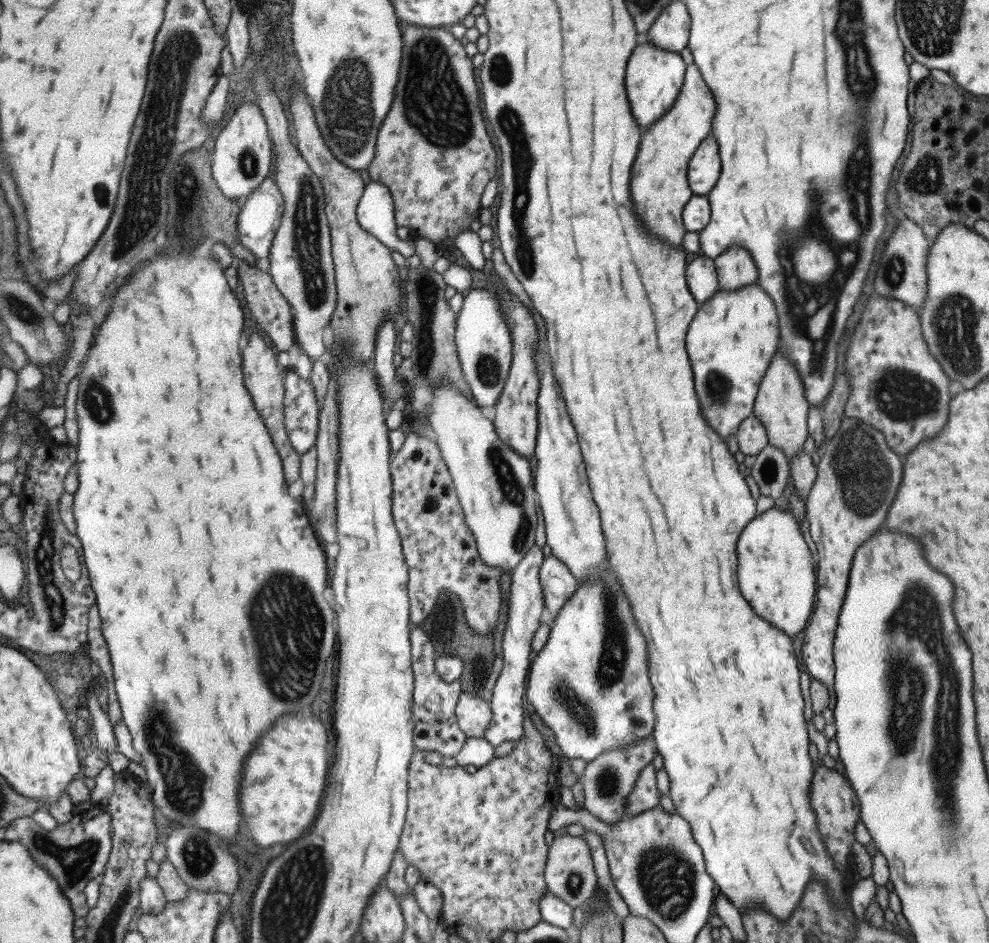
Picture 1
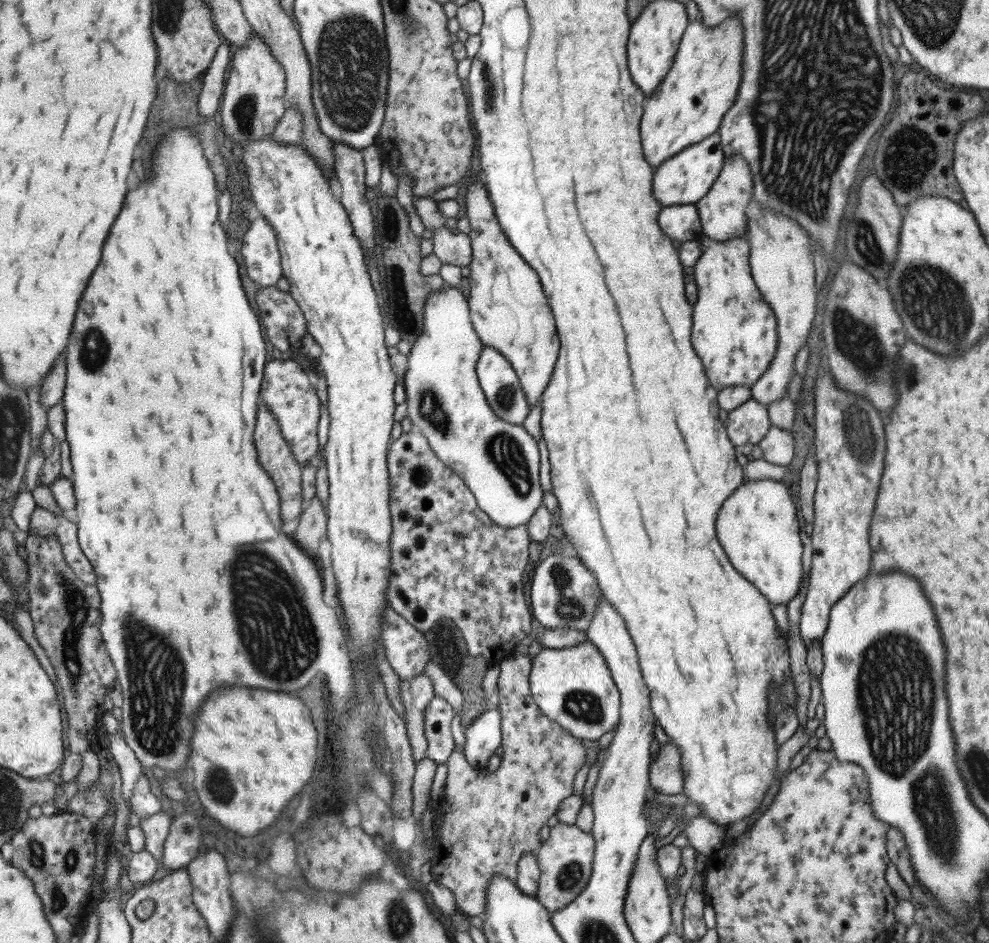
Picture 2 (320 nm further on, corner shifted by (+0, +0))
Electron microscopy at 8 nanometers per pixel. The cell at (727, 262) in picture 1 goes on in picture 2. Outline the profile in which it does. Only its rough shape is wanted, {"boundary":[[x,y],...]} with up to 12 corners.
{"boundary":[[739,155],[724,156],[709,192],[694,204],[701,234],[747,236],[752,178]]}

